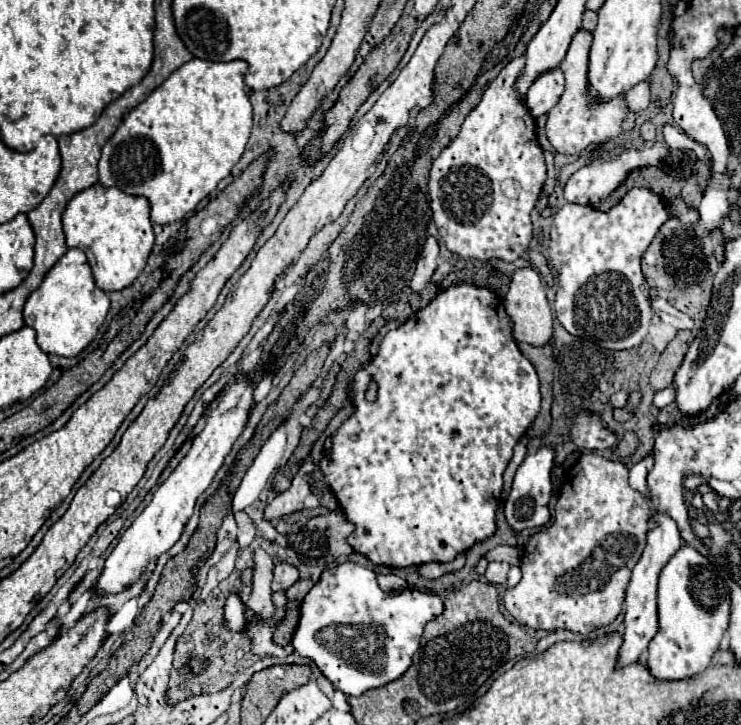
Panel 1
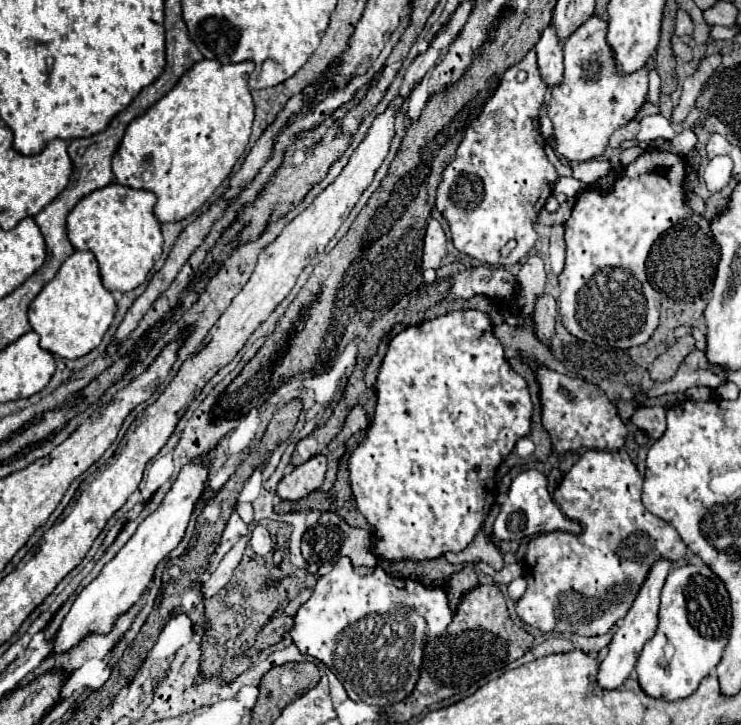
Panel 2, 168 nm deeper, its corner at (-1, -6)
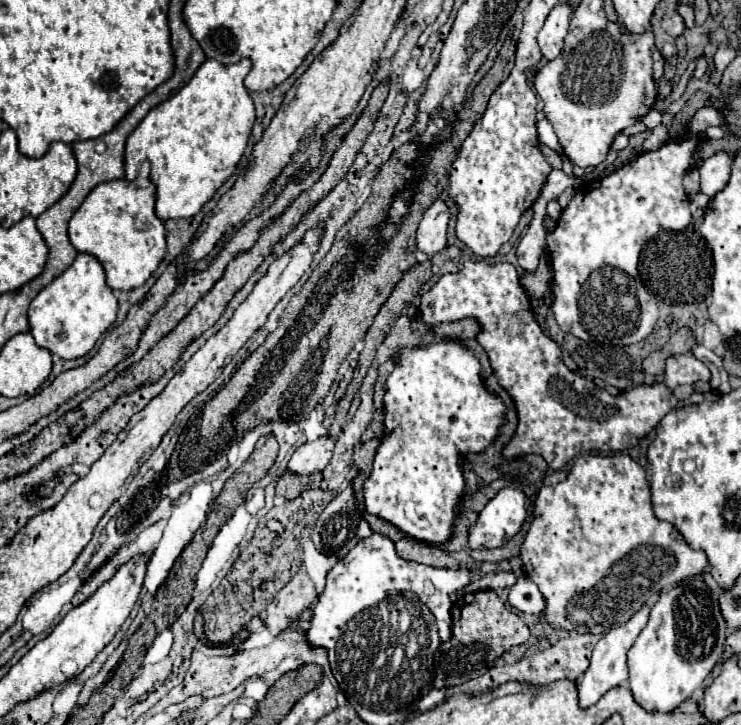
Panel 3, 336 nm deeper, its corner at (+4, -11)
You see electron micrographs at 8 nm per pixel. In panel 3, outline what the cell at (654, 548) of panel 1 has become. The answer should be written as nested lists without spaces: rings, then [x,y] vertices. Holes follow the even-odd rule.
[[[642,606],[624,626],[610,630],[610,632],[604,634],[604,636],[600,638],[600,642],[594,646],[590,666],[588,666],[588,670],[584,672],[584,678],[582,678],[580,690],[578,690],[578,698],[580,698],[580,706],[582,706],[582,708],[588,708],[588,706],[596,704],[608,690],[612,690],[612,688],[616,688],[616,686],[620,686],[622,682],[628,680],[626,652],[632,648],[632,644],[636,642],[638,634],[640,634],[642,628],[646,626],[648,614],[650,614],[650,608],[648,608],[648,606]]]

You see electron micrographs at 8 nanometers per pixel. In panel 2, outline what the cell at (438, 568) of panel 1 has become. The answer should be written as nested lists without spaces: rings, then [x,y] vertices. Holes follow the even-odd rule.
[[[479,531],[475,535],[475,539],[459,553],[445,553],[445,559],[449,563],[477,563],[477,561],[487,561],[493,569],[501,569],[503,567],[503,557],[499,553],[497,547],[489,545],[487,543],[487,537],[485,537],[485,531]]]

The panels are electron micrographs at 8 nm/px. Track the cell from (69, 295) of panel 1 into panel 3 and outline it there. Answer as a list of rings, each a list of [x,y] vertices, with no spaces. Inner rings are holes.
[[[78,254],[70,268],[56,276],[32,300],[28,310],[30,334],[40,348],[50,350],[64,360],[74,360],[86,356],[96,346],[98,338],[114,324],[116,312],[118,300],[106,284],[102,264],[90,254]]]

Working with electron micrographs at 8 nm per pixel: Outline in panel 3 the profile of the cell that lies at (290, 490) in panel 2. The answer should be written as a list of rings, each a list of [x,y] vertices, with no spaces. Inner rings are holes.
[[[320,436],[314,442],[306,442],[298,446],[288,462],[288,472],[300,474],[300,476],[322,472],[330,462],[332,448],[334,448],[334,442],[328,436]]]

